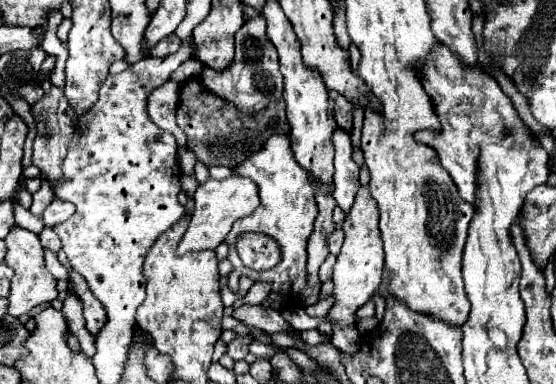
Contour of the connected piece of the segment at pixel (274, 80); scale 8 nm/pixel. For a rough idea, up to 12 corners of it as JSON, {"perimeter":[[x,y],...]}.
{"perimeter":[[264,16],[236,32],[224,72],[202,84],[240,112],[282,98],[278,52]]}

